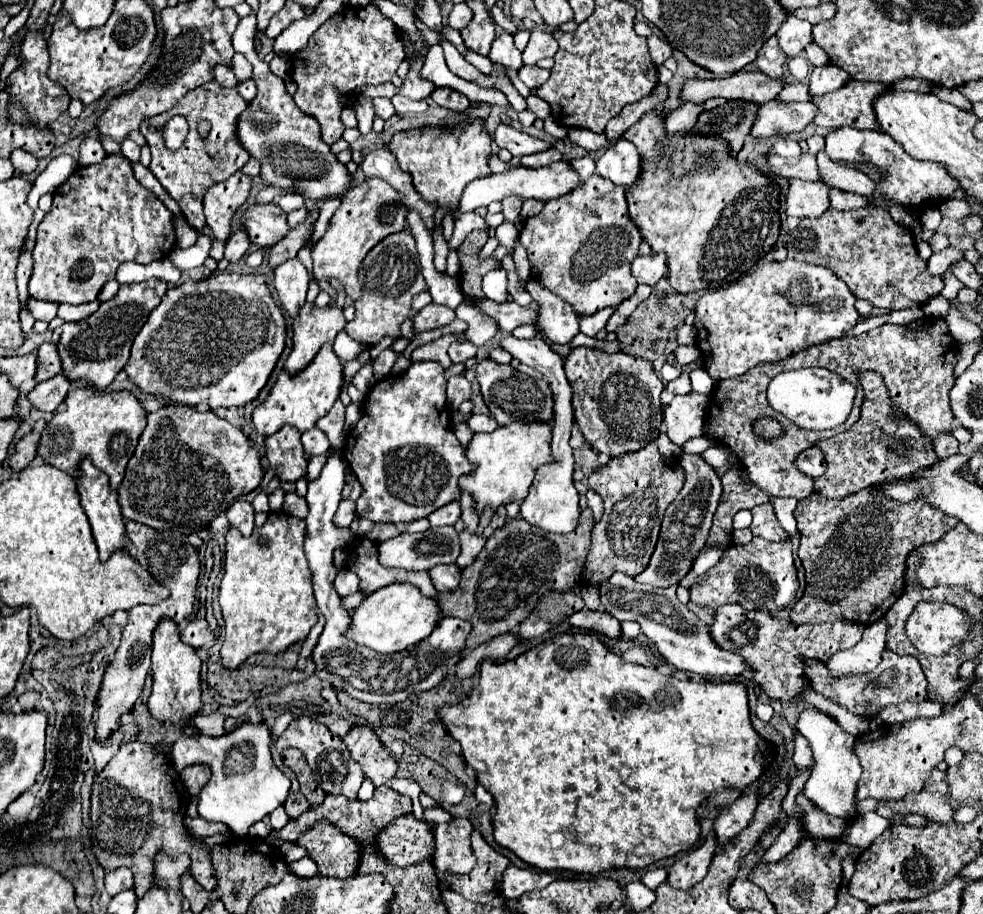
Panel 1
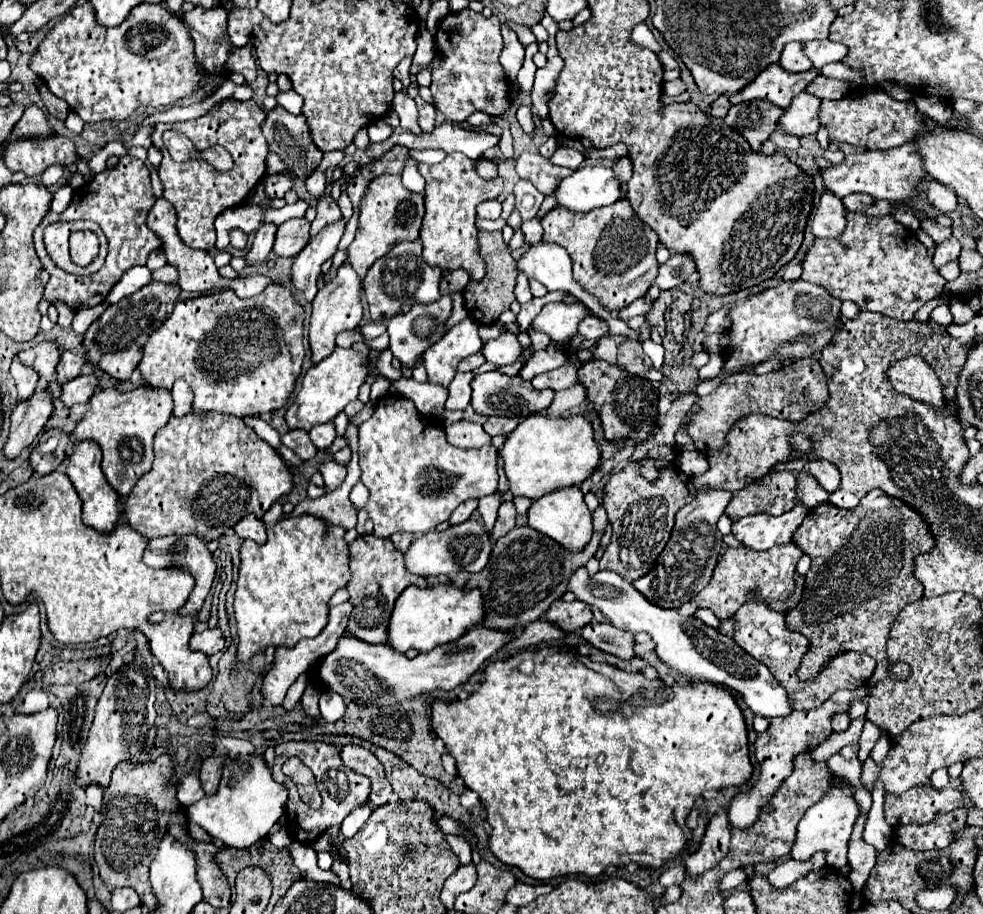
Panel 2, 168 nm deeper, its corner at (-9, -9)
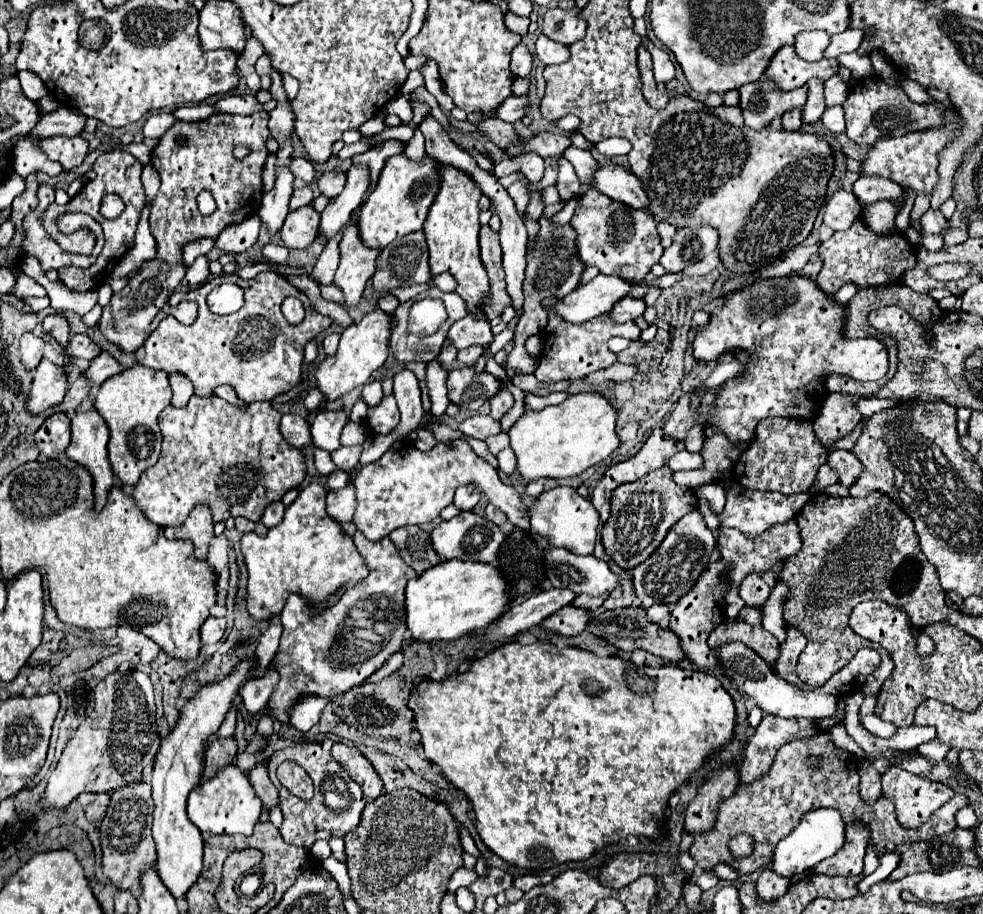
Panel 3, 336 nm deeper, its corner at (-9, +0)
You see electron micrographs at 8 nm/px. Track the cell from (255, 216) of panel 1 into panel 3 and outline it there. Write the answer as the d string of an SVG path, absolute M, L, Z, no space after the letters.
M312 206L298 208L286 216L284 226L280 228L282 242L286 248L306 248L310 246L320 232L320 214Z

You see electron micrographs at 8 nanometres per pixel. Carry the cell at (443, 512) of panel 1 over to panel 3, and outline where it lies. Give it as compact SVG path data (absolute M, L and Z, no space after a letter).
M466 484L456 488L456 496L454 496L454 506L458 506L460 510L472 510L480 500L480 492L474 484Z

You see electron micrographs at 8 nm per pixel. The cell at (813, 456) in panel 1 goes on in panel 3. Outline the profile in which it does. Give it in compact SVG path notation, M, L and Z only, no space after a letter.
M834 450L834 452L828 456L828 464L838 472L840 484L844 484L844 486L848 486L848 488L860 478L862 464L856 460L856 456L854 456L852 452Z

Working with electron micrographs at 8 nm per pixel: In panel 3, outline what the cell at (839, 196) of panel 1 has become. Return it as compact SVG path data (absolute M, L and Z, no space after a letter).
M860 176L852 192L860 200L860 204L872 204L876 200L888 200L888 198L898 198L900 196L900 186L892 184L892 180L884 180L882 176Z

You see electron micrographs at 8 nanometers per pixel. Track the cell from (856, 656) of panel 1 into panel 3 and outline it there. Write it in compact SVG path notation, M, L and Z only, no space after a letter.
M764 716L744 750L744 760L740 766L740 782L746 784L754 782L764 772L768 772L772 758L776 756L780 746L818 732L820 728L816 728L814 722L808 718Z

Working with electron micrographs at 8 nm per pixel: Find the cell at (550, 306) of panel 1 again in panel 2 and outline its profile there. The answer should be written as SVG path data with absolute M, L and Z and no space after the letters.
M584 317L584 321L580 321L578 325L578 335L582 335L584 339L600 339L606 333L608 333L608 323L598 317Z

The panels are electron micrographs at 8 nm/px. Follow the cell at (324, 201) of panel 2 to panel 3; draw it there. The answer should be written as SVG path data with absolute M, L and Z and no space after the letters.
M324 172L318 178L318 188L328 198L334 198L336 194L340 194L344 190L344 184L346 184L346 172Z

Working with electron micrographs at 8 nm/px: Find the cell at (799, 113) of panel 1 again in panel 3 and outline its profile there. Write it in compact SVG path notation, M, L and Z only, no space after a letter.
M808 80L808 100L804 106L804 122L818 122L826 110L824 102L824 82L822 80Z

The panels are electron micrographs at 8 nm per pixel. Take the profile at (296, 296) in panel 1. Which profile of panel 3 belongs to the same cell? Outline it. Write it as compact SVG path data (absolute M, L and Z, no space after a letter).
M352 164L348 168L348 182L344 190L328 202L324 212L320 214L320 232L326 238L336 236L346 222L350 220L350 214L362 206L364 196L368 192L368 170L360 164Z

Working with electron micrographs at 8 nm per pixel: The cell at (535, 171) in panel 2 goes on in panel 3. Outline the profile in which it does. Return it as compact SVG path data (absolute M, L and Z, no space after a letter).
M566 158L560 160L556 188L558 188L560 198L562 198L564 202L572 200L572 198L578 194L578 190L580 190L580 180L578 180L578 176L576 176L576 172L574 172L574 166L572 166Z

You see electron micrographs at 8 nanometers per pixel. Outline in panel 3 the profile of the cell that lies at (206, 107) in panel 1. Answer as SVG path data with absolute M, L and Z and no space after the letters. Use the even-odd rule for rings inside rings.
M254 112L250 116L214 114L210 120L202 122L178 122L158 140L150 160L162 180L150 212L150 230L156 238L158 252L152 260L146 260L138 270L130 272L128 284L120 292L112 294L112 300L104 308L98 324L106 340L114 342L126 352L140 348L152 332L152 320L186 274L182 248L200 238L218 238L226 226L240 224L258 212L264 194L262 170L268 158L268 136L268 112ZM236 144L250 146L250 156L236 160L232 154ZM202 190L210 190L218 204L210 216L202 216L196 206L196 196Z

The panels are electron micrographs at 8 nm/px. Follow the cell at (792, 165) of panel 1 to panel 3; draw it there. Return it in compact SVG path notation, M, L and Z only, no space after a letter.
M950 106L944 112L944 118L946 118L946 126L944 128L926 130L926 132L912 132L912 134L906 134L906 136L900 136L900 138L878 140L872 146L872 150L868 152L868 158L862 164L864 166L864 174L866 176L878 174L878 176L890 178L892 182L910 186L918 194L920 192L932 192L934 186L938 184L938 174L936 174L936 164L938 162L936 162L936 154L956 136L956 130L960 130L960 124L962 124L962 118L956 114L954 106Z

